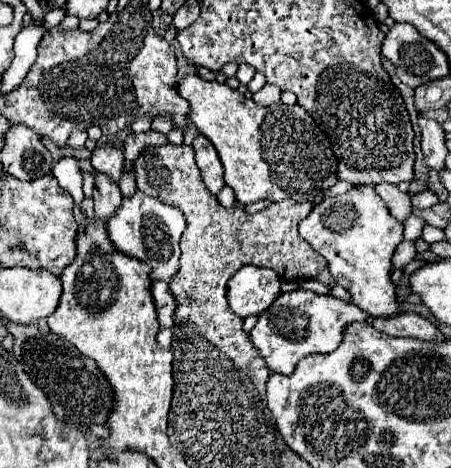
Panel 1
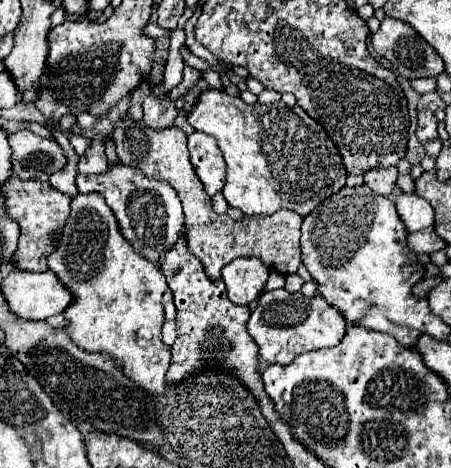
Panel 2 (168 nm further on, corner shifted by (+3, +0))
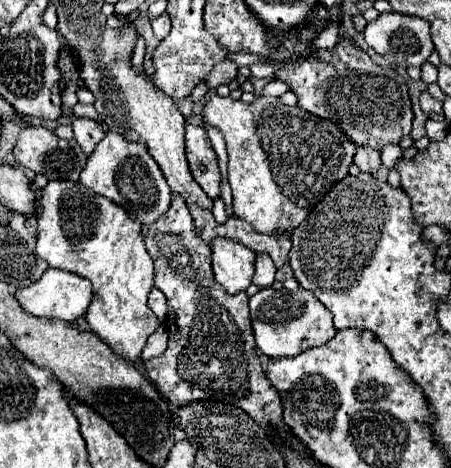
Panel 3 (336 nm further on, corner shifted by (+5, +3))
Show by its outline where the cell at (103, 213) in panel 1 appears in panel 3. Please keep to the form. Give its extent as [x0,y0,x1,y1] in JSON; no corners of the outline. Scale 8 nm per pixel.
[72,118,104,156]

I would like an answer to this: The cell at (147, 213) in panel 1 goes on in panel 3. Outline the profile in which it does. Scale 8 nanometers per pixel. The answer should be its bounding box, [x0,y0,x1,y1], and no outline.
[80,130,172,226]

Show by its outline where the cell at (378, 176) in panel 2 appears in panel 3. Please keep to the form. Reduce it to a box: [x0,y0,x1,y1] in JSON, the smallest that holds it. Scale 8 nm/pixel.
[354,148,382,174]

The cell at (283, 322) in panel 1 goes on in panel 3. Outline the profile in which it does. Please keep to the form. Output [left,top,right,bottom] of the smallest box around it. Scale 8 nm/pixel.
[250,288,336,358]

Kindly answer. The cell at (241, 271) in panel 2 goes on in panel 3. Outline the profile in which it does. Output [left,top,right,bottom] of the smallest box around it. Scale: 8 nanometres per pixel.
[212,240,256,294]

